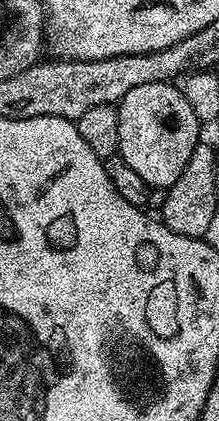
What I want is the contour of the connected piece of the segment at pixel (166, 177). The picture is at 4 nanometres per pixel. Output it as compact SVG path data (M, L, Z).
M173 82L139 84L116 103L119 116L119 157L151 188L167 188L179 180L179 172L187 168L191 152L199 144L197 138L203 124L191 112L187 96L180 85Z

